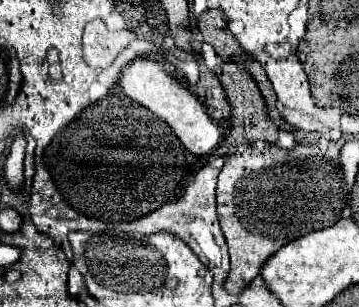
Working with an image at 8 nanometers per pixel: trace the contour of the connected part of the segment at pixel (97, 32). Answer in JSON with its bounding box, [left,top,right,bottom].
[83,21,135,69]

